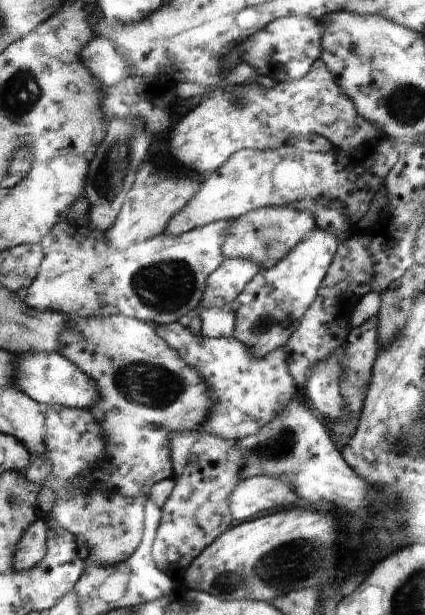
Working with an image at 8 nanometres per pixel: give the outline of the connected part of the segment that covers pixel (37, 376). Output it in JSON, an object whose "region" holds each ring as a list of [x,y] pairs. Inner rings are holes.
{"region":[[[28,352],[26,358],[17,358],[16,364],[18,386],[41,404],[91,409],[98,402],[94,378],[63,354]]]}

